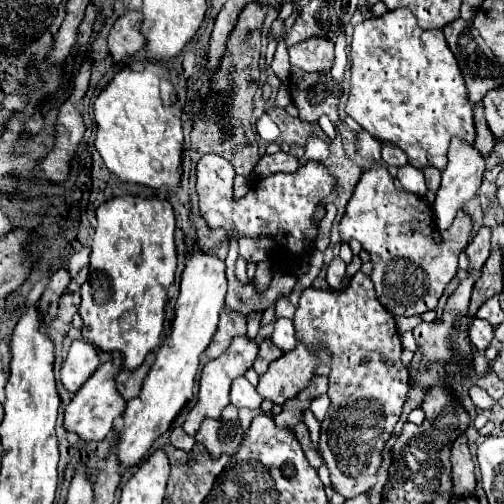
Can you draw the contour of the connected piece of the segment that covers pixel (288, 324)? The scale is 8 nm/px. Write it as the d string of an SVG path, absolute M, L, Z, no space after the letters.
M278 317L274 323L274 333L272 333L272 343L276 347L280 347L282 351L290 351L296 347L296 331L294 331L294 323L292 319L286 317Z

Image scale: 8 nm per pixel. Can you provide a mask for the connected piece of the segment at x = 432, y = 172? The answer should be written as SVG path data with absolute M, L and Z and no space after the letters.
M426 167L424 175L426 175L426 187L428 187L428 191L436 193L440 189L440 171L434 169L434 167Z

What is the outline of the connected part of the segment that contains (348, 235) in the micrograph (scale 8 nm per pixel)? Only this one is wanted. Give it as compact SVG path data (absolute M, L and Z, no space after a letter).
M372 165L362 173L354 195L346 205L346 213L340 221L342 241L358 239L370 253L374 263L370 277L376 287L376 295L396 317L422 315L436 309L444 287L458 271L458 255L470 241L472 223L464 211L460 211L452 227L444 231L442 245L432 241L432 225L432 209L418 195L396 189L384 165Z

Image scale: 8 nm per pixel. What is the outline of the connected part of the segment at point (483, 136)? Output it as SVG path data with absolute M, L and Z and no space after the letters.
M478 103L478 107L476 107L476 143L474 143L474 147L476 147L476 151L480 151L480 155L484 155L484 159L488 159L490 153L494 151L494 141L496 139L490 131L486 119L484 119L484 109Z

